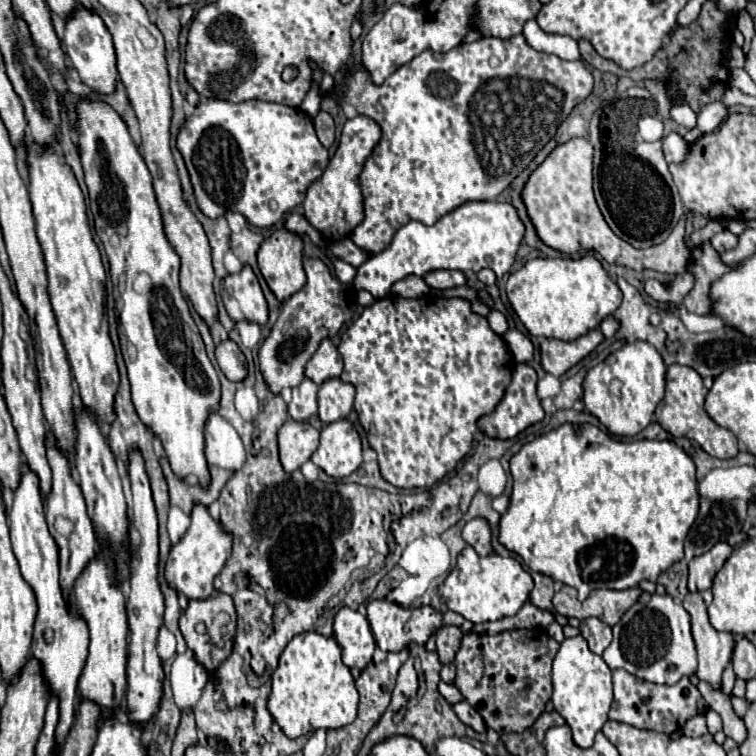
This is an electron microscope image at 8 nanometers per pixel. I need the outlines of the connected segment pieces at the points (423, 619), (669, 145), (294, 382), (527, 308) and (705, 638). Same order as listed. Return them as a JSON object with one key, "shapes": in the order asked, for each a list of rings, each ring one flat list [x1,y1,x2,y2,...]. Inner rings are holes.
{"shapes":[[[372,600,368,602,366,606,366,618,368,618,368,624,370,624,370,630,374,634,374,640,376,640,376,646,384,652,398,652,402,650,404,646,416,642,416,644,426,644,428,636,432,634,432,628,434,626,444,626,444,624,454,624,458,626,464,634,472,632,474,624,464,620,460,614,456,612,436,612,434,608,430,606,422,606,422,608,402,608,398,604,392,604,388,600]],[[670,132,662,138,662,152,666,162,682,162,682,158,686,156,686,150,688,150,688,144,678,132]],[[318,258,304,260,306,270,306,286,288,298,282,306,278,322,272,326,268,338,262,342,258,352,260,370,264,382,272,394,282,394,284,388,296,388,304,380,304,368,308,360,318,350,324,338,332,338,340,332,342,324,346,322,346,308,350,308,348,292,352,292,352,306,354,306,354,290,342,284,336,276,330,274,328,266]],[[594,256,580,260,570,258,536,258,524,268,510,274,506,282,506,296,520,322,532,336,558,338,574,342,576,338,596,330,600,322,614,314,622,304,622,292,610,280,602,264]],[[710,590,702,594,688,594,684,598,684,608,692,616,692,634,698,650,698,680,708,682,714,690,722,686,722,674,732,660,732,650,736,640,728,632,718,632,708,622,708,606,712,602]]]}

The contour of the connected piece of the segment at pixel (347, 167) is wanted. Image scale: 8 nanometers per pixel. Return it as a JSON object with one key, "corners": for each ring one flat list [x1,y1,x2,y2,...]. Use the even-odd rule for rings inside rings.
{"corners":[[356,116,348,120,342,130,342,144,338,146,336,154,330,158,328,168,324,170,322,178,314,182,306,192,304,216,322,234,322,238,328,244,352,236,354,228,364,220,364,200,362,200,358,176,364,168,364,162,368,160,374,146,378,144,378,140,380,140,380,126,372,118]]}

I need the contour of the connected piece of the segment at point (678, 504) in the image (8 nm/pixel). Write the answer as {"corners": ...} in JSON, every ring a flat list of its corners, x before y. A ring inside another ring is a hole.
{"corners":[[562,424,560,428,538,436,536,440,524,444,518,454,510,460,510,474,512,474,512,496,508,512,500,518,500,544,504,544,510,552,518,554,532,572,544,574,552,580,558,580,566,586,572,586,578,590,578,600,586,600,592,590,596,588,614,588,614,590,626,590,636,588,642,580,656,582,656,578,668,570,674,562,678,562,684,554,684,540,694,524,694,518,698,514,698,488,696,488,696,466,690,460,690,456,680,450,674,442,658,442,658,440,632,440,622,442,610,438,606,432,602,432,598,426,592,424]]}

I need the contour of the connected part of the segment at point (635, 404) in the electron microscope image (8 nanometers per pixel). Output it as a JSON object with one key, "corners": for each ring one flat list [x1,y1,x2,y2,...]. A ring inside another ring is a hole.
{"corners":[[648,342,626,344,614,354,610,354,604,362,588,370,584,378,584,404,586,408,614,434,614,436,636,436,644,430,654,416,658,402,664,396,664,374,666,366,660,352],[620,380,622,392,616,396,610,392,610,382]]}

